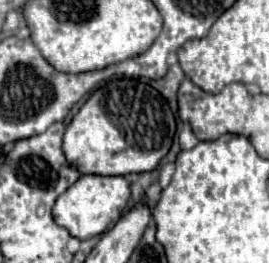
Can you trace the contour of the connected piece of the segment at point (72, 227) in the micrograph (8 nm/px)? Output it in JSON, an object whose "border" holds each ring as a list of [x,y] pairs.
{"border":[[[82,175],[74,185],[70,185],[52,209],[54,221],[68,229],[72,237],[90,239],[108,231],[116,223],[130,199],[130,185],[124,177],[102,177],[102,175]]]}

